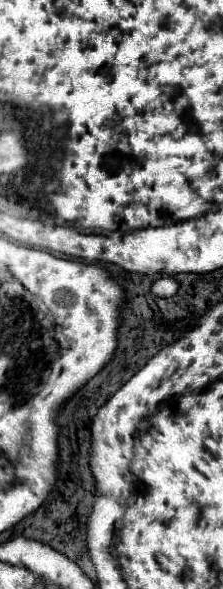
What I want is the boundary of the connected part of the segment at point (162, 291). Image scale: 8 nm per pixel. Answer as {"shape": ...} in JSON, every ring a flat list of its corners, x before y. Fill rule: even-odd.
{"shape":[[173,277,157,279,155,285,153,285,153,293,159,295,159,297,171,297,171,295,177,293,177,289,179,289,179,283]]}

